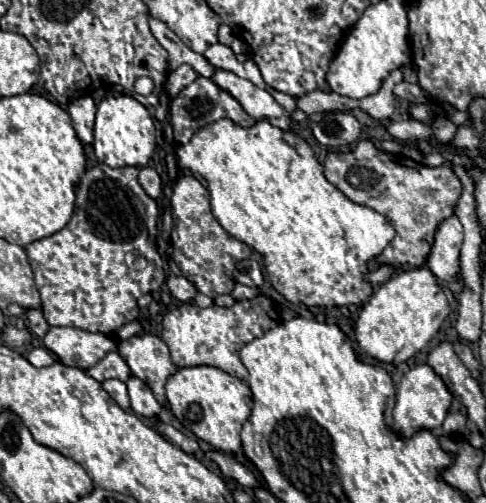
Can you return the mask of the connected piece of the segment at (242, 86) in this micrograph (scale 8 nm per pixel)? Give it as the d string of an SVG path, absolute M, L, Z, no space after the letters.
M215 70L211 80L221 90L229 92L243 106L243 110L255 120L269 120L273 126L281 130L289 130L291 126L289 112L283 106L279 106L269 92L257 88L253 82L239 78L227 70Z

